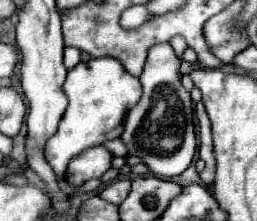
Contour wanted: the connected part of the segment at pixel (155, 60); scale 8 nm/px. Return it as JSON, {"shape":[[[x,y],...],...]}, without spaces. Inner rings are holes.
{"shape":[[[160,43],[150,47],[144,71],[140,75],[140,83],[144,87],[144,95],[136,107],[132,107],[126,115],[122,143],[128,149],[128,155],[140,153],[142,163],[156,177],[176,177],[186,171],[196,153],[196,135],[194,135],[194,109],[190,101],[190,93],[180,83],[180,59],[172,51],[168,43]]]}

